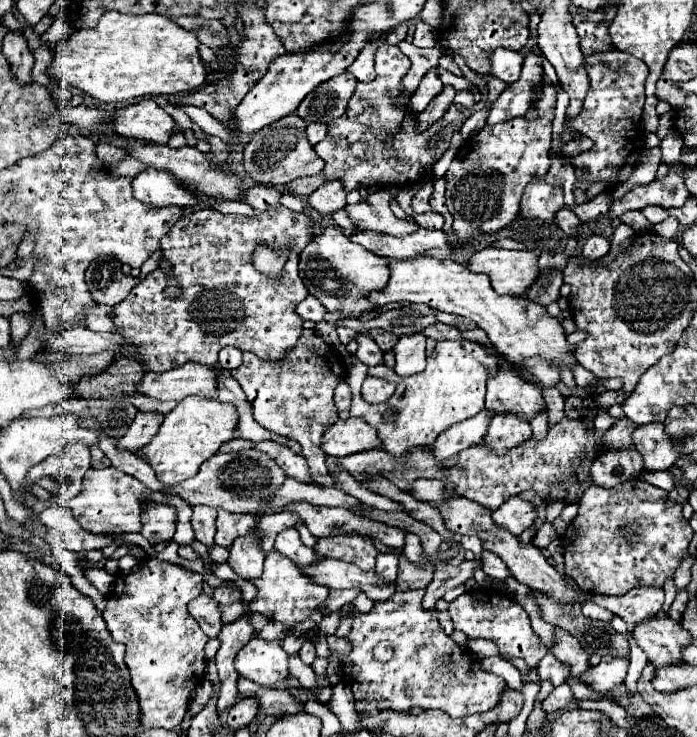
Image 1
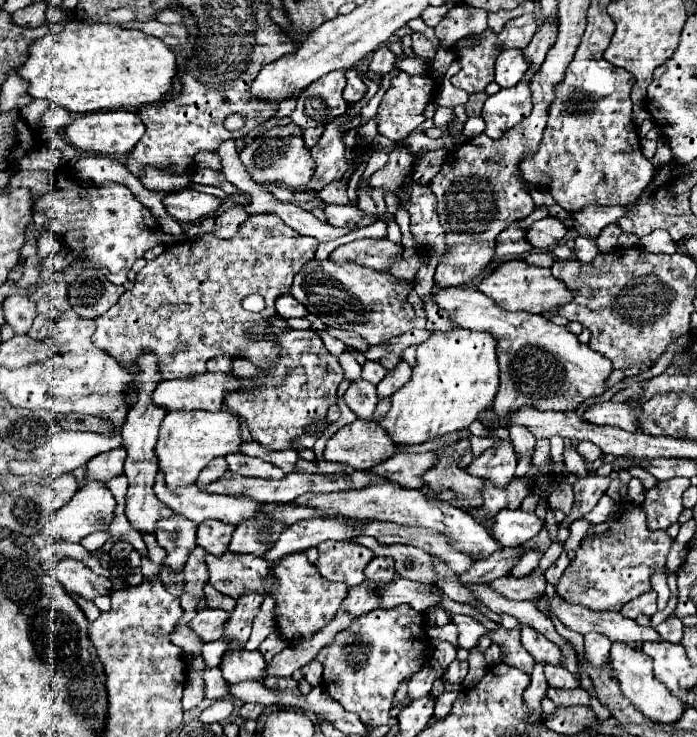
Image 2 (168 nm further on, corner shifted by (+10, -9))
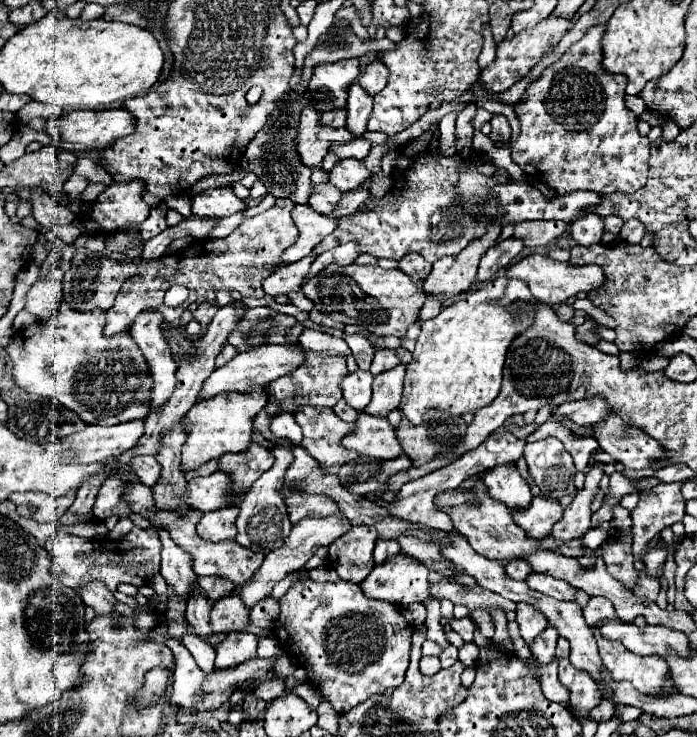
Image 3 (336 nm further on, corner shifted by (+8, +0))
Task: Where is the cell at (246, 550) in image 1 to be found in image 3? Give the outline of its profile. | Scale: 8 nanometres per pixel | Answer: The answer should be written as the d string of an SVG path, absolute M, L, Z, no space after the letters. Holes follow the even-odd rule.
M276 443L274 447L270 447L272 455L274 455L274 465L272 469L268 469L266 473L260 475L260 479L254 481L254 485L248 489L248 493L244 495L242 503L240 503L240 515L238 515L238 521L236 521L236 527L238 527L238 535L236 535L236 541L248 549L254 549L258 553L270 553L274 549L278 549L284 539L288 537L290 529L292 529L292 523L288 519L288 513L286 513L286 505L284 505L284 497L280 495L280 487L284 483L284 475L286 475L286 469L290 467L290 463L294 461L294 453L292 453L292 443Z

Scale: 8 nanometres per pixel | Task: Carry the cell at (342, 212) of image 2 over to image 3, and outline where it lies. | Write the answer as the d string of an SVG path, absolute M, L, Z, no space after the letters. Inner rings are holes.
M316 183L312 187L312 195L310 195L308 203L318 213L332 213L340 199L342 199L342 193L334 185L330 185L330 183Z

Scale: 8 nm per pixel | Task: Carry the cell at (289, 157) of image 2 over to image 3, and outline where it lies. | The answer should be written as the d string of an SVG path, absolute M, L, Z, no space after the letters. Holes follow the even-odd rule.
M308 105L300 117L298 129L298 153L302 163L308 167L320 167L324 155L332 145L348 143L350 133L346 129L332 129L320 123L320 113L312 105Z

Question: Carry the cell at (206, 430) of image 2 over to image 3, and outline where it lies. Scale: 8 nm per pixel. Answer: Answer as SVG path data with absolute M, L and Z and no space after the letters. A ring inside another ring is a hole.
M264 387L250 389L246 393L222 393L212 399L198 401L184 417L188 425L188 439L182 447L182 469L192 471L210 459L218 459L226 453L242 453L252 443L252 421L266 407L268 393Z

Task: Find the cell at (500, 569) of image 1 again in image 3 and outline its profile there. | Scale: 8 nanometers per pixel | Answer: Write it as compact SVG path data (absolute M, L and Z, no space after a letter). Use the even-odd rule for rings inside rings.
M532 573L526 579L526 585L530 585L530 589L538 589L540 593L546 593L546 595L558 599L558 601L576 601L576 591L568 583L558 581L550 575Z

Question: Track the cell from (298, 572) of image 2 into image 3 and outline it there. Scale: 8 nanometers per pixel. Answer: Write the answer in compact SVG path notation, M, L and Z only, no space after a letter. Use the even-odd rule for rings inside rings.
M302 579L294 583L280 599L280 617L274 623L274 629L276 637L282 641L280 647L284 649L284 653L296 659L298 665L302 661L302 667L306 669L306 679L322 691L324 699L330 701L338 713L350 711L376 693L396 689L404 681L414 627L404 619L404 615L396 611L392 603L366 597L358 589L358 585L350 585L350 581L312 583L310 579Z

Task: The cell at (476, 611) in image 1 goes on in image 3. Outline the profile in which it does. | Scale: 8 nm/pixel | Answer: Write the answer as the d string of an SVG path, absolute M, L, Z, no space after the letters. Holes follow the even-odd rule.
M464 617L464 619L452 619L452 621L450 621L450 627L452 627L452 631L456 631L456 633L464 639L464 643L470 643L470 641L472 641L476 625L472 623L470 617Z

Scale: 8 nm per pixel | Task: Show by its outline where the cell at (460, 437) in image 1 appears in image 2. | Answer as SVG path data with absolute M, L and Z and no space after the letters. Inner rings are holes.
M396 452L392 458L380 462L372 468L374 474L386 476L390 482L408 486L408 488L422 488L422 474L438 462L438 454L424 452L424 454L410 454L410 452Z

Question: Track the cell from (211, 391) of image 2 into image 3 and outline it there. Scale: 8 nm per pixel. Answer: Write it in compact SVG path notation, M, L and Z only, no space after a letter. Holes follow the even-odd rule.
M262 345L254 351L244 351L244 353L238 353L228 365L220 367L220 369L214 369L214 373L204 381L202 385L202 391L200 391L200 399L208 399L208 397L216 397L218 393L224 393L224 391L248 391L254 383L256 385L268 385L270 381L298 369L298 365L302 365L304 361L304 353L300 353L300 349L292 349L288 345Z

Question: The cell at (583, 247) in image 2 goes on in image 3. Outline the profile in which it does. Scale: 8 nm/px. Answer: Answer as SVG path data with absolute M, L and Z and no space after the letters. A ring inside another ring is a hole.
M586 213L582 221L574 221L574 225L570 225L570 235L578 245L598 243L602 233L604 233L604 221L596 213Z

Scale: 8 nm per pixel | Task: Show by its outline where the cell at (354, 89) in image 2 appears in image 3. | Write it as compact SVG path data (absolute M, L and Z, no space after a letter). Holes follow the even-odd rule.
M358 83L350 85L350 97L346 109L348 109L346 129L352 133L352 137L362 137L366 133L368 115L372 111L372 97Z

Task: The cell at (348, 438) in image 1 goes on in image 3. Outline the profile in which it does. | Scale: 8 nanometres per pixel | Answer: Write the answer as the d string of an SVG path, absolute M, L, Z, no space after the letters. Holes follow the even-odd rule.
M364 411L358 413L356 431L352 435L346 435L342 439L342 445L372 459L394 459L404 453L388 419L372 417Z

